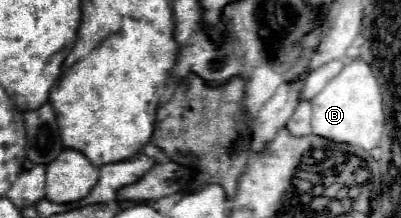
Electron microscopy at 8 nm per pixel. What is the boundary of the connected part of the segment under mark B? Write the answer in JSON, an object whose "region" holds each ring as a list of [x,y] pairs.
{"region":[[[354,59],[312,99],[312,133],[370,151],[372,147],[380,145],[382,131],[384,131],[382,89],[376,77],[372,75],[368,63],[364,63],[362,59]]]}

